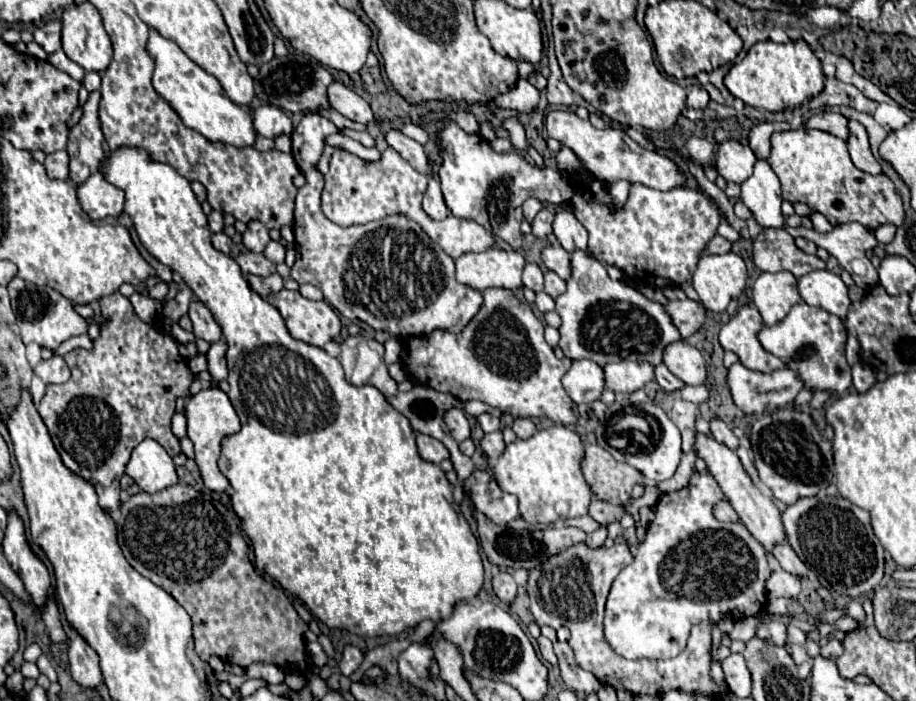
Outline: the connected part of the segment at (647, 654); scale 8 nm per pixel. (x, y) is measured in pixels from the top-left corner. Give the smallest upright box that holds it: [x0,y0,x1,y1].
[604,469,772,659]

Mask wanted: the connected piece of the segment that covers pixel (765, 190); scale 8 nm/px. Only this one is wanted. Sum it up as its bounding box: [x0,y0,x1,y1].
[742,159,784,227]

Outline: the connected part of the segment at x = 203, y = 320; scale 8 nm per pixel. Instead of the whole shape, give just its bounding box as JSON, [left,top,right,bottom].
[188,301,222,343]

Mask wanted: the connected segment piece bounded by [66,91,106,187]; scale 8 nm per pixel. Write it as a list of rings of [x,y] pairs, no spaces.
[[[100,91],[90,93],[80,123],[68,135],[66,153],[70,157],[70,181],[76,187],[82,185],[90,175],[94,175],[106,157],[102,149],[104,137],[98,121],[98,101]]]

